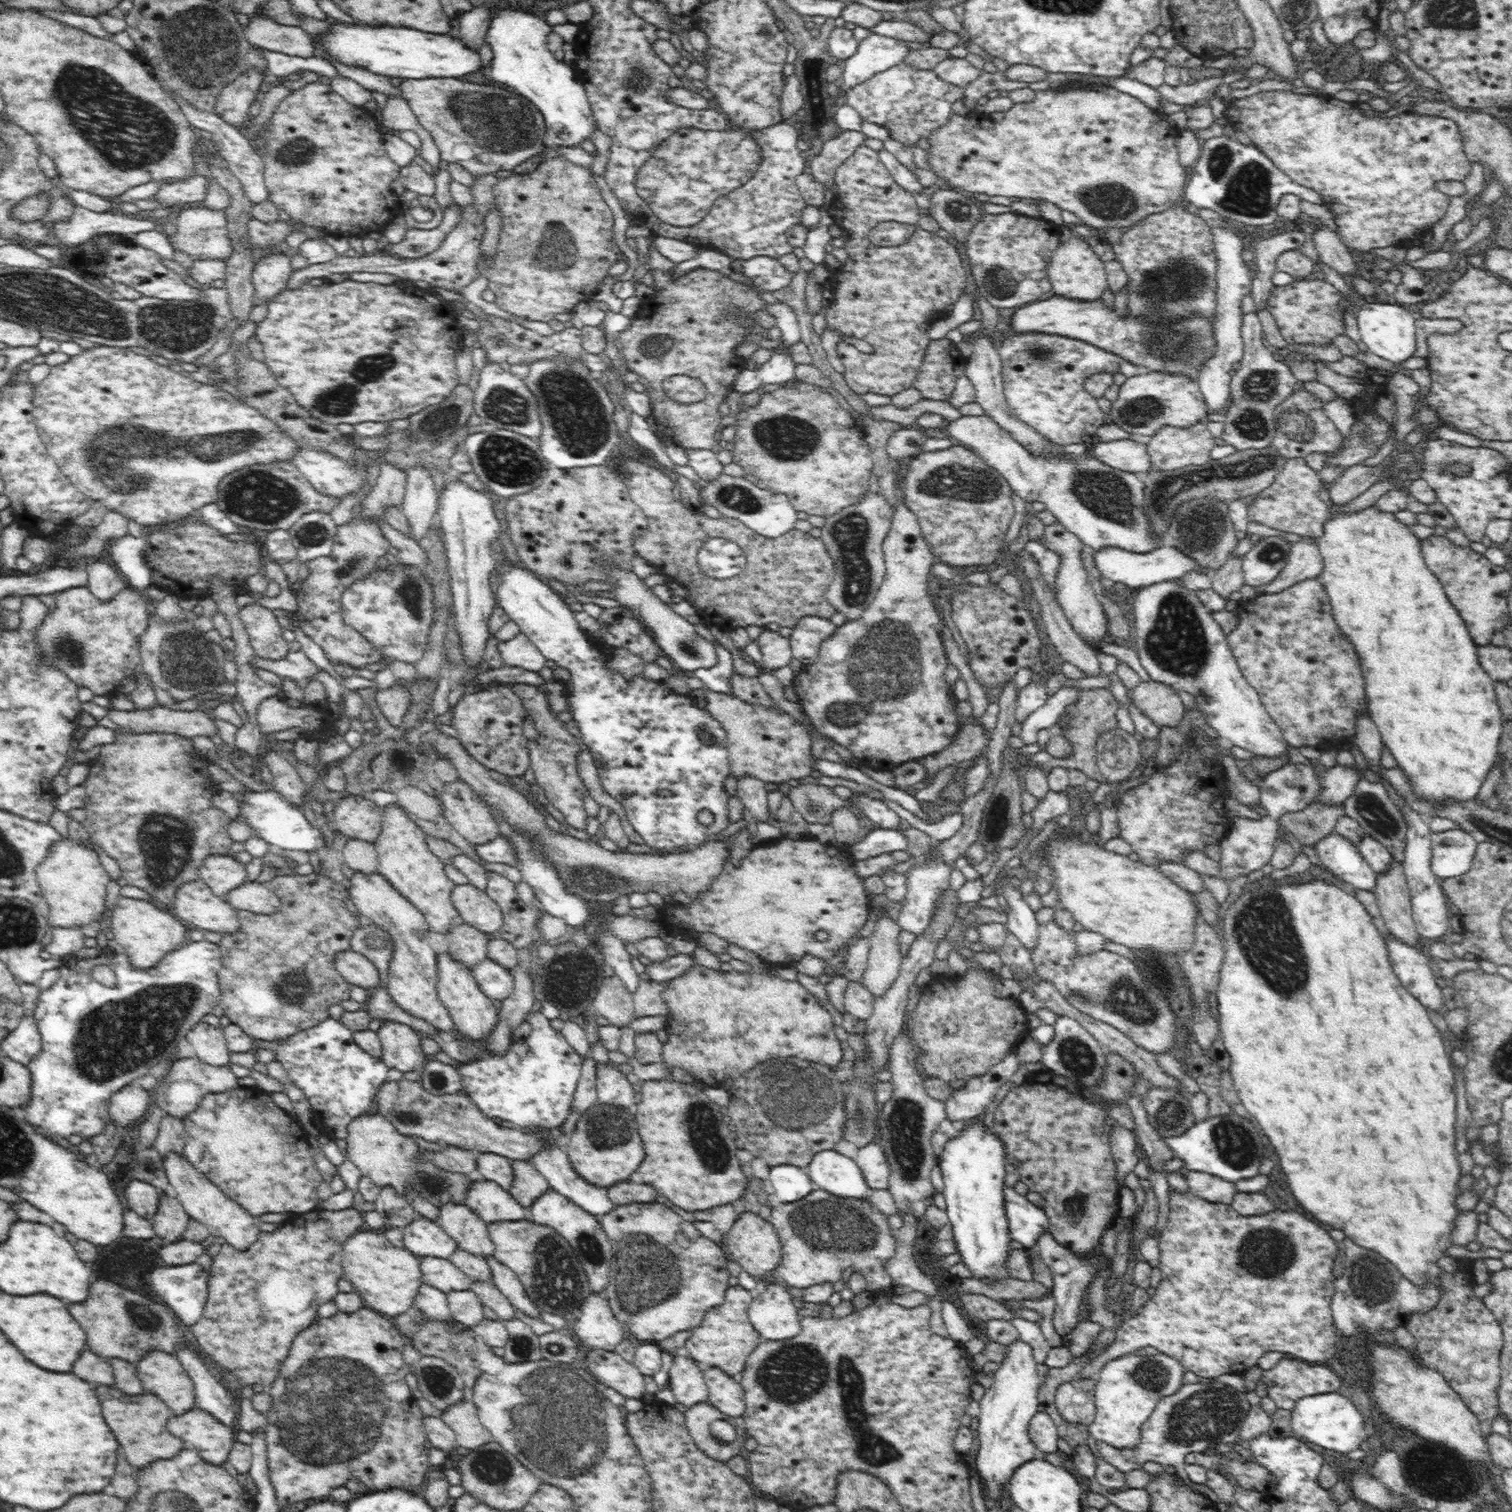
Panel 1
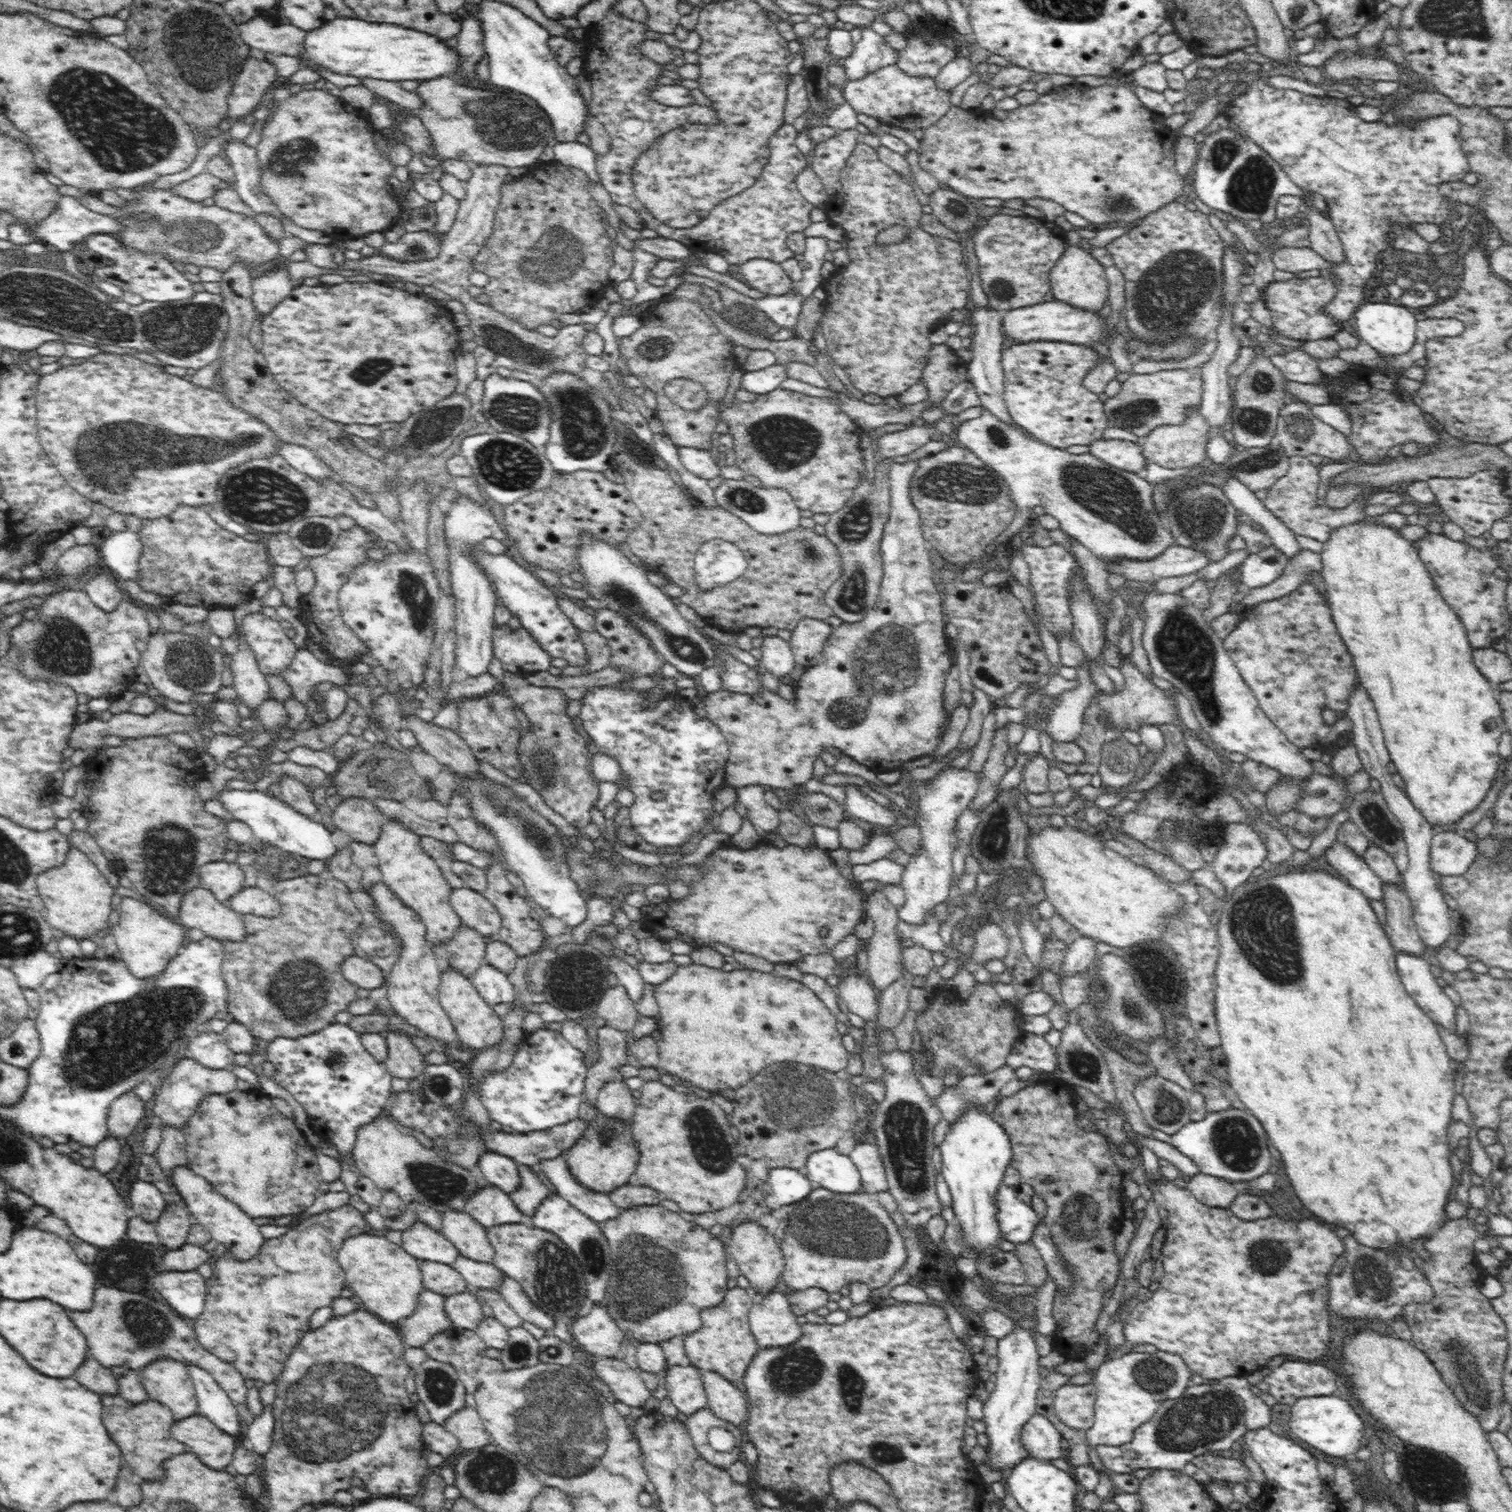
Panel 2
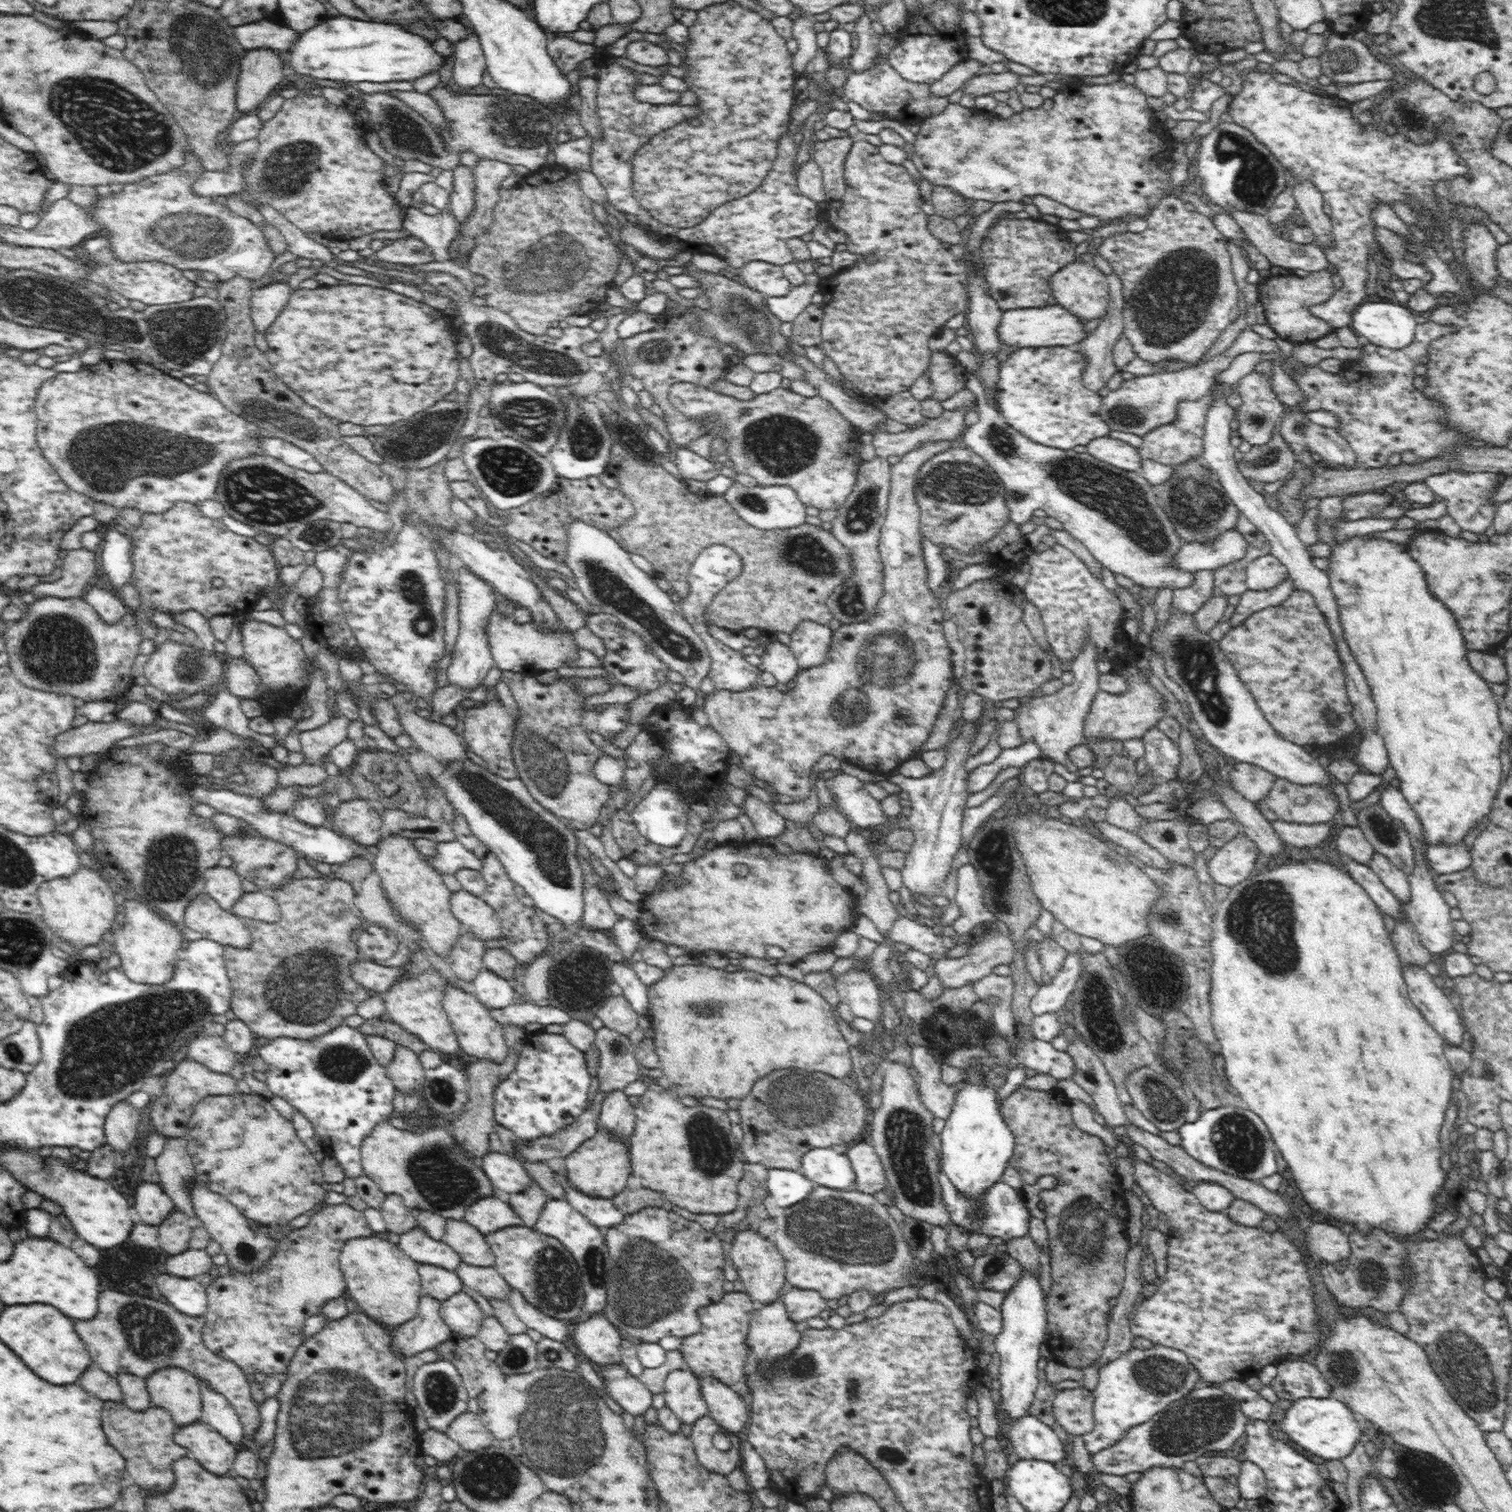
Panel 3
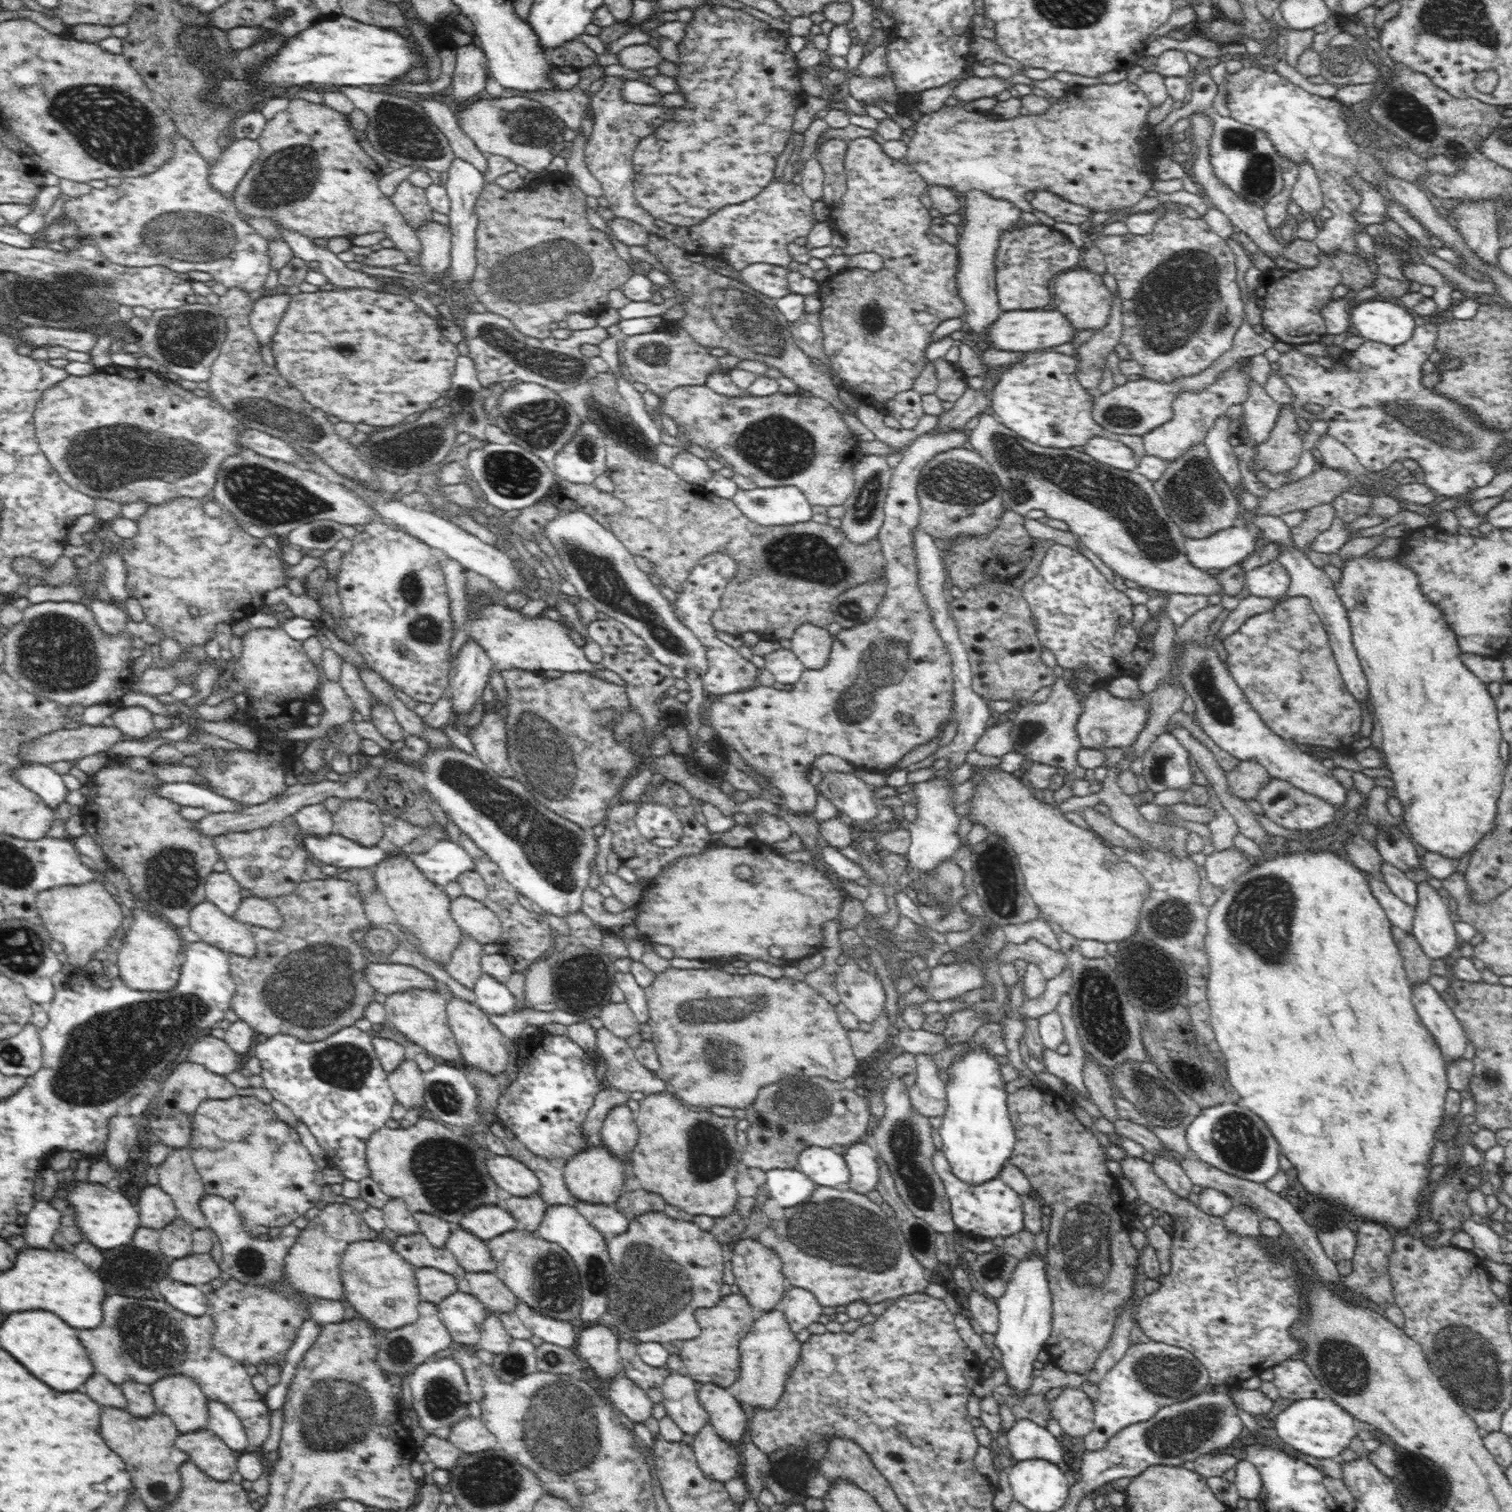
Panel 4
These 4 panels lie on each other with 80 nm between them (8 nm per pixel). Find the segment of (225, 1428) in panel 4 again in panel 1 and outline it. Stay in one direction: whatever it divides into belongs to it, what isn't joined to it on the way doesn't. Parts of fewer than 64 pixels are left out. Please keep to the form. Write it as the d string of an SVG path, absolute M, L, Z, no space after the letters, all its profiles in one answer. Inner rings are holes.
M180 1347L174 1355L193 1380L194 1397L198 1398L197 1408L210 1413L223 1425L231 1428L236 1422L236 1413L226 1388L210 1374L202 1359L194 1351L188 1350L188 1347Z

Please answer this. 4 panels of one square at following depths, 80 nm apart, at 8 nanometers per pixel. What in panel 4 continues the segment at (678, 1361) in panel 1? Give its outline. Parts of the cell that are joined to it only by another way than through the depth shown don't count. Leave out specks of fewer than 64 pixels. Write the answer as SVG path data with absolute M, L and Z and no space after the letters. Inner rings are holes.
M685 1371L668 1375L663 1386L662 1403L666 1414L676 1422L684 1434L693 1436L709 1423L708 1414L697 1402L698 1383Z

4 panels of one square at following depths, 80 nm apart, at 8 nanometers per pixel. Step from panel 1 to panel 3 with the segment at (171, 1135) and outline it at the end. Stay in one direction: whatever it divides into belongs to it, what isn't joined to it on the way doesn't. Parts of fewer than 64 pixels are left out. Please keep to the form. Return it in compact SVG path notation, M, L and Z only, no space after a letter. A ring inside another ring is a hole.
M166 1138L163 1152L155 1158L155 1166L164 1192L172 1199L175 1208L196 1218L191 1201L196 1171L187 1151L187 1139Z

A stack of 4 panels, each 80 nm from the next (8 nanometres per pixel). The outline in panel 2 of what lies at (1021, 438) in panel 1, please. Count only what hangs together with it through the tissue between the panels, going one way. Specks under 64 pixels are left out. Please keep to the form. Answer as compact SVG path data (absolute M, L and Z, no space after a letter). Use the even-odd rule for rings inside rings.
M978 308L972 314L972 324L974 324L974 336L971 336L971 346L973 357L967 364L967 378L976 392L978 393L981 404L984 408L990 409L992 413L999 417L1010 426L1016 427L1016 423L1012 422L1008 410L1005 408L1005 402L1002 398L1002 390L1004 389L1004 369L1002 368L1002 342L1004 342L1003 317L1000 310L982 310Z

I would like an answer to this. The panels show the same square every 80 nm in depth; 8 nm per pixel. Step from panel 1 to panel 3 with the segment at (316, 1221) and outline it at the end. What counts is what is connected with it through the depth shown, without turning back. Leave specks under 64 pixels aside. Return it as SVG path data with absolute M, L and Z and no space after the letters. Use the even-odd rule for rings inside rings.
M338 1204L317 1209L306 1226L294 1229L278 1240L276 1256L272 1256L266 1268L256 1274L237 1274L227 1265L219 1277L205 1288L207 1292L207 1311L203 1314L205 1323L202 1339L207 1347L239 1365L246 1374L261 1372L270 1376L283 1376L295 1355L295 1350L304 1341L304 1322L320 1313L320 1308L329 1300L345 1296L344 1277L340 1268L341 1248L347 1240L358 1237L372 1237L373 1230L368 1226L362 1211L350 1205Z

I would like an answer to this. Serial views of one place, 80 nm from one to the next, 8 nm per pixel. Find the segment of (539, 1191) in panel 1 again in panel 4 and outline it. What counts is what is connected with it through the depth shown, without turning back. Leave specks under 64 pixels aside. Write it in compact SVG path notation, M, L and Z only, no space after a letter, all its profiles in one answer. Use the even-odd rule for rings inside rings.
M541 1193L527 1197L512 1196L506 1202L506 1210L519 1222L520 1227L536 1233L542 1222L547 1204L542 1201Z

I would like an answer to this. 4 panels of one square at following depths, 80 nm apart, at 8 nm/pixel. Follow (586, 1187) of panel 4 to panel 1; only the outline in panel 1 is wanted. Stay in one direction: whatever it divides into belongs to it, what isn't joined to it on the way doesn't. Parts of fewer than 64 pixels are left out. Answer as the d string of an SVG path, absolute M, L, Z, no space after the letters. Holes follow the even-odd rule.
M597 1106L583 1112L566 1146L566 1154L576 1174L585 1182L607 1189L613 1184L628 1181L630 1174L636 1172L640 1162L644 1160L644 1146L634 1112L630 1109L623 1110L619 1106L616 1110Z

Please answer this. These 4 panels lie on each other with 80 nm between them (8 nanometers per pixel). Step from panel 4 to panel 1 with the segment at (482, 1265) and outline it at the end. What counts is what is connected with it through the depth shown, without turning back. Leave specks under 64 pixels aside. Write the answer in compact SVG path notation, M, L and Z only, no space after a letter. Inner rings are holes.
M448 1202L442 1205L437 1223L452 1237L460 1250L472 1256L493 1256L494 1244L488 1232L488 1224L465 1203Z

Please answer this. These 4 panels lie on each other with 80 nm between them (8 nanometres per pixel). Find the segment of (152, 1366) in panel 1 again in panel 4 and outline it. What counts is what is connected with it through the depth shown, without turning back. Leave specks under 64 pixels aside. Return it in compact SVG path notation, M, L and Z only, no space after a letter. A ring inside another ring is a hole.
M168 1375L150 1385L156 1412L168 1415L179 1434L190 1434L208 1426L207 1396L200 1385L184 1375Z

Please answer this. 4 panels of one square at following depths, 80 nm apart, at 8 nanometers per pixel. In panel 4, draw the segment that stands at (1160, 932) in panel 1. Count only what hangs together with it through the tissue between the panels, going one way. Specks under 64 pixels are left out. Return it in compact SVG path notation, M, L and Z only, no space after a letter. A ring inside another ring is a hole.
M984 772L984 782L978 786L978 792L975 792L974 788L974 793L976 793L976 798L972 798L972 816L976 818L976 822L978 824L984 824L990 832L996 832L996 834L992 834L992 836L996 836L996 838L1000 838L1000 840L1003 840L1003 842L1008 843L1008 846L1012 847L1013 854L1017 856L1017 864L1020 867L1020 870L1022 871L1022 876L1024 877L1024 884L1026 889L1028 889L1028 892L1030 896L1032 897L1032 900L1034 903L1036 903L1037 910L1040 910L1042 916L1045 916L1045 918L1050 918L1052 922L1056 922L1061 926L1061 929L1068 932L1068 934L1072 934L1072 936L1075 936L1076 938L1080 940L1099 940L1100 942L1120 942L1122 940L1126 940L1126 938L1130 938L1130 936L1133 936L1133 934L1138 930L1137 928L1137 913L1139 912L1141 908L1141 904L1144 901L1145 898L1145 892L1147 891L1147 882L1145 882L1144 878L1142 878L1140 871L1135 870L1132 868L1132 866L1129 866L1128 862L1125 862L1125 857L1118 857L1114 852L1112 852L1111 848L1108 846L1105 846L1100 842L1100 838L1098 838L1098 834L1096 832L1093 832L1092 830L1084 830L1084 828L1081 828L1080 826L1077 826L1076 824L1072 823L1071 820L1066 820L1062 814L1060 814L1060 808L1056 808L1056 806L1050 806L1050 804L1044 804L1044 802L1040 802L1040 800L1036 800L1034 796L1032 796L1032 792L1020 782L1020 780L1016 780L1014 778L1015 774L1004 774L1004 772Z

